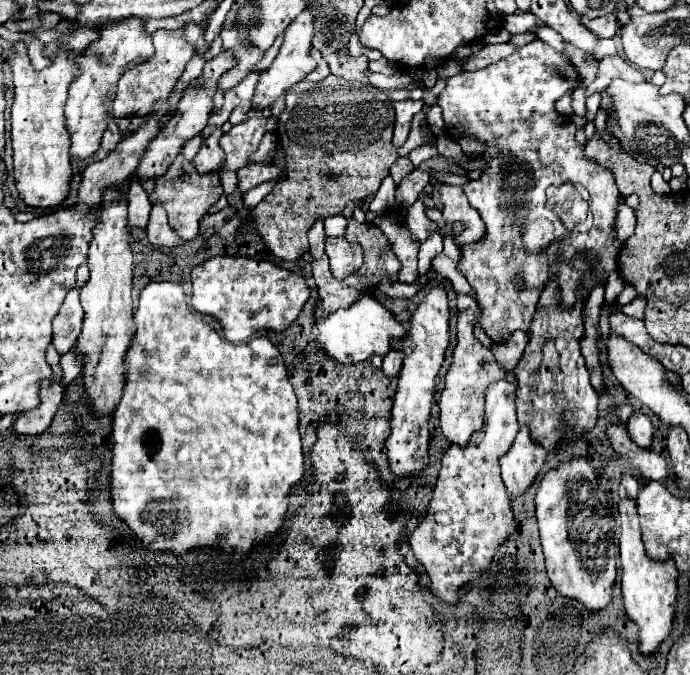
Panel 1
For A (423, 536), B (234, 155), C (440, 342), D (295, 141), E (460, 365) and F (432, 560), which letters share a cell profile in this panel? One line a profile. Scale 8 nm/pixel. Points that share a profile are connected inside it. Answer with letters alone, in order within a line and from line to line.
A F
B
C
D
E

